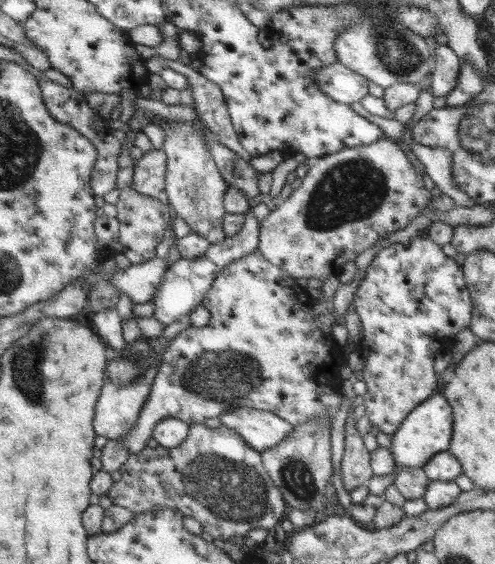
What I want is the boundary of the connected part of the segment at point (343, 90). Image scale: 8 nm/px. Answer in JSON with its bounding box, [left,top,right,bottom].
[313,62,367,104]

